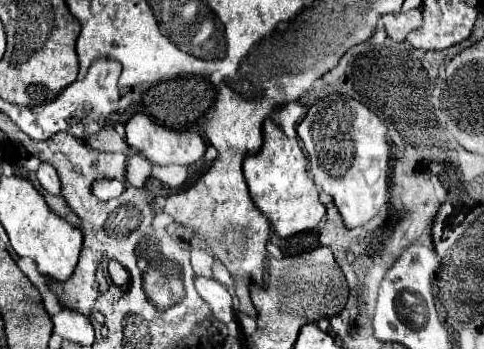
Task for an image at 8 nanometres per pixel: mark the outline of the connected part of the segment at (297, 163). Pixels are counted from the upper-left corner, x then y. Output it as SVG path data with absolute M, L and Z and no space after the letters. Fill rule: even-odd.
M272 119L262 123L262 141L262 149L244 161L244 177L254 205L280 237L316 229L326 215L326 207L320 203L318 189L308 175L308 157L302 153L298 141L286 137Z

